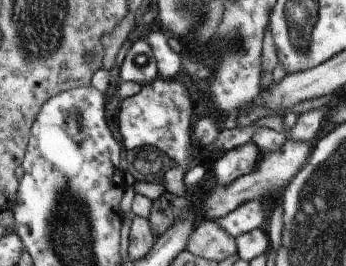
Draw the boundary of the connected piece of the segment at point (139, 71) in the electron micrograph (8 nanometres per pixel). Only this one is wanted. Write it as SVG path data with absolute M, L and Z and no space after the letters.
M148 38L138 40L130 47L119 73L122 81L138 82L143 86L160 77L157 57Z

